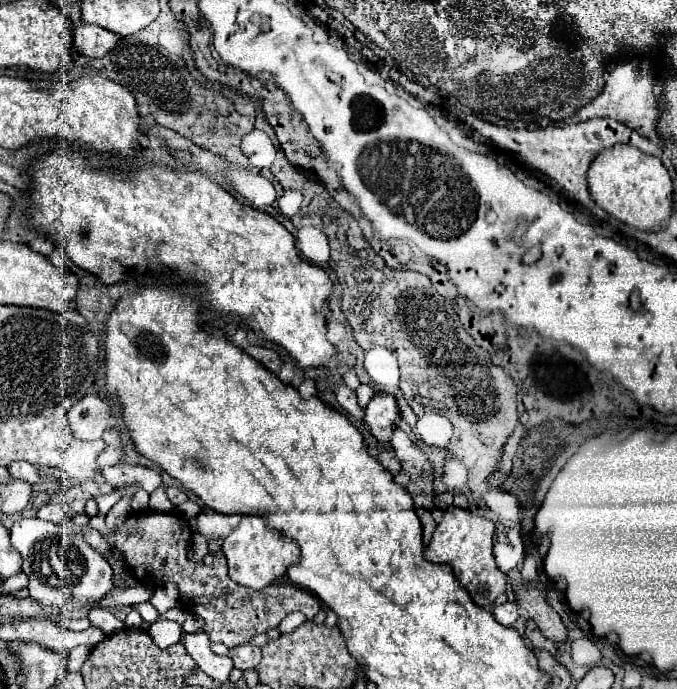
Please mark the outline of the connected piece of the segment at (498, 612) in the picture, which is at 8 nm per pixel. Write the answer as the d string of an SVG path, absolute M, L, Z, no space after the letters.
M505 602L501 606L495 606L493 614L495 614L495 618L497 618L499 624L513 626L513 622L519 618L519 608L517 608L515 602Z

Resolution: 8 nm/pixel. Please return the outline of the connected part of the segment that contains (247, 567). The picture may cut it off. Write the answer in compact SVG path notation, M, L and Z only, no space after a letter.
M243 516L239 526L223 540L223 554L227 558L229 576L253 590L269 586L275 578L283 576L287 568L299 562L299 546L293 538L287 538L283 532L271 528L261 516Z

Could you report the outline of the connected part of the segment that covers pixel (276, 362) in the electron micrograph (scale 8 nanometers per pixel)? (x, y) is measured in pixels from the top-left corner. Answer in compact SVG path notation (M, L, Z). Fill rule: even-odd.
M247 346L245 348L245 352L249 354L249 356L253 356L257 362L261 362L267 370L271 370L271 372L275 372L275 374L279 374L279 370L281 370L281 358L279 358L279 354L275 352L275 350L269 350L269 348L261 348L261 346Z

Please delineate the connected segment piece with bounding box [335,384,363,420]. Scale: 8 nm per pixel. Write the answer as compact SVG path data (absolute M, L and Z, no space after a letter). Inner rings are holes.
M345 384L343 386L339 386L337 390L335 390L335 398L337 398L337 402L349 412L349 414L353 414L355 418L363 418L363 408L359 408L359 404L357 404L357 396L355 396L355 392L351 390L351 388L347 388Z

